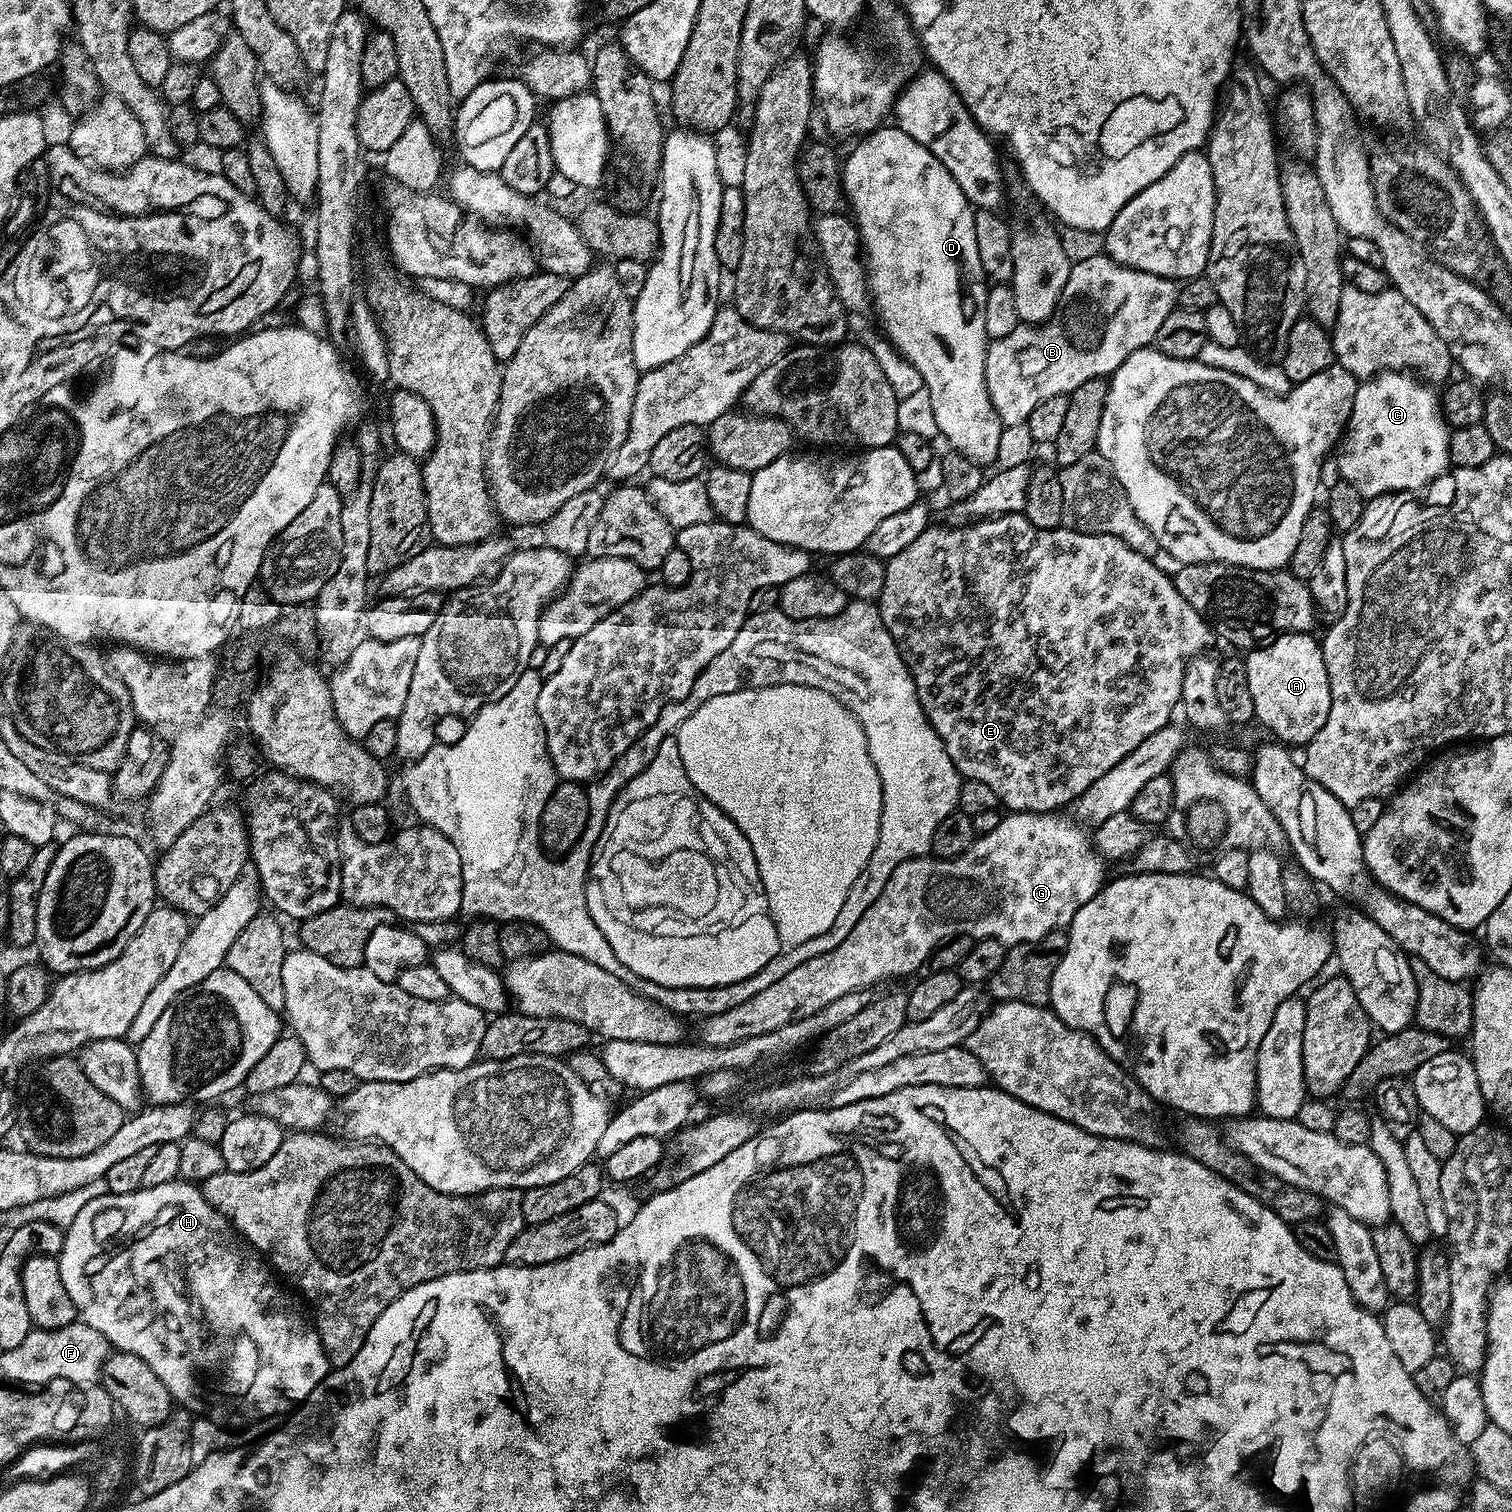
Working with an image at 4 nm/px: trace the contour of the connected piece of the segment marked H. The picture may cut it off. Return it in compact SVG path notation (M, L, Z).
M177 1178L162 1182L162 1186L142 1187L130 1194L99 1196L94 1198L94 1202L86 1202L86 1206L78 1210L78 1218L74 1218L64 1233L64 1245L58 1259L62 1270L62 1286L66 1286L66 1294L70 1294L79 1319L105 1336L113 1349L142 1358L142 1362L146 1362L162 1380L173 1401L193 1414L215 1420L224 1426L247 1426L253 1422L276 1418L279 1412L291 1413L328 1377L330 1365L326 1350L309 1313L307 1316L300 1309L301 1301L287 1292L289 1289L278 1279L267 1259L241 1239L236 1229L204 1197L203 1191L195 1183Z

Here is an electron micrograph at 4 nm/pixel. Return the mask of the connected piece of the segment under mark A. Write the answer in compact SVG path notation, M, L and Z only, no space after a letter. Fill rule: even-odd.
M1281 632L1263 646L1251 649L1244 660L1256 720L1264 723L1276 735L1273 737L1285 746L1307 746L1314 734L1326 726L1330 714L1330 682L1324 649L1321 641L1314 637L1307 632Z

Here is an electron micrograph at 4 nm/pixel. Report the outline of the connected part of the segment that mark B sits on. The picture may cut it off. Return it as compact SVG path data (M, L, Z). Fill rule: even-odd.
M1106 254L1099 255L1088 256L1085 260L1077 259L1073 263L1070 278L1066 278L1066 286L1062 290L1062 298L1058 298L1054 314L1044 324L1033 326L1021 322L1011 334L1006 334L1006 338L989 343L984 377L992 408L1001 425L1025 423L1034 406L1046 402L1046 398L1067 396L1078 390L1082 382L1111 377L1118 366L1122 366L1122 362L1134 354L1134 350L1147 348L1155 341L1158 326L1162 326L1166 314L1178 307L1177 281L1127 268Z

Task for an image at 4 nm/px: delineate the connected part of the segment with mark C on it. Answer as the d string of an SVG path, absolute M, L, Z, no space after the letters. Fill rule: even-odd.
M1381 372L1371 378L1365 379L1363 382L1357 383L1356 393L1354 394L1354 406L1350 410L1350 418L1348 426L1341 436L1338 447L1335 449L1334 457L1338 462L1338 470L1341 471L1341 480L1350 482L1365 498L1373 496L1384 496L1387 492L1416 492L1428 487L1432 481L1443 476L1450 468L1450 431L1447 420L1444 419L1444 412L1441 408L1441 397L1438 392L1432 388L1433 385L1428 382L1421 382L1415 375L1403 372Z

